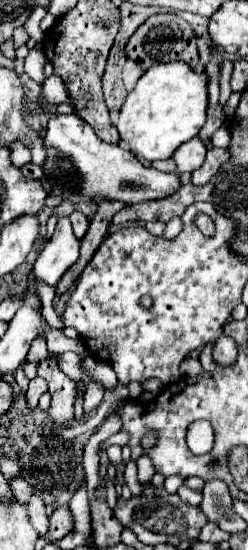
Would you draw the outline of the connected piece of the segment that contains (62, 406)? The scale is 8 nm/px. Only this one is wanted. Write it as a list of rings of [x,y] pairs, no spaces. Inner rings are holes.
[[[51,354],[47,360],[39,364],[37,370],[39,376],[43,376],[49,384],[49,394],[53,396],[49,414],[57,426],[69,424],[73,420],[73,402],[75,402],[75,380],[71,380],[67,374],[59,370],[57,356]]]

